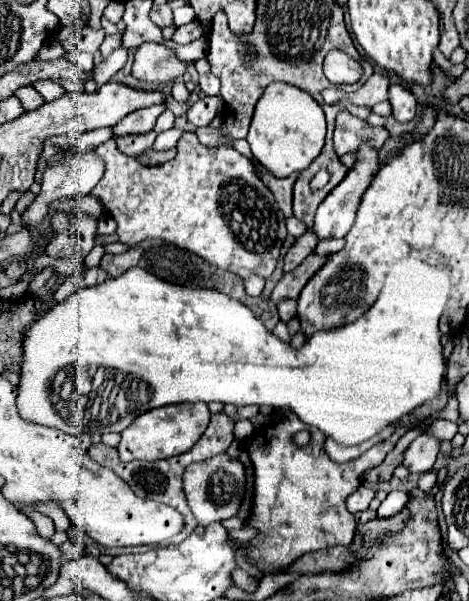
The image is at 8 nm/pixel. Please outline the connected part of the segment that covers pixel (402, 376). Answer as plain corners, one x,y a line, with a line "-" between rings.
406,258
390,270
376,304
362,318
358,318
356,322
346,324
342,328
336,328
336,330
316,332
310,336
310,340
304,342
304,346
300,350
292,350
288,344
284,344
272,332
268,332
264,328
262,320
256,318
238,300
234,300
222,292
216,292
216,290
196,290
196,288
168,284
164,280
158,280
154,274
150,274
142,268
130,268
128,272
124,272
118,278
108,278
102,284
78,288
74,294
70,294
62,302
56,302
50,310
46,310
38,320
32,322
32,326
24,334
24,348
22,348
24,362
20,366
16,406
18,406
20,416
24,416
24,420
28,420
28,422
50,426
50,428
60,428
62,432
68,432
68,434
88,432
88,434
100,434
100,436
106,432
126,430
126,426
136,416
144,414
152,408
180,404
180,402
198,402
198,400
200,402
214,402
216,400
222,404
236,404
236,406
248,406
248,404
288,406
292,412
298,414
298,418
304,424
316,426
318,430
322,430
328,438
336,440
338,444
354,446
354,444
360,444
360,442
372,438
382,428
386,428
386,426
394,424
396,420
400,420
402,416
410,414
422,402
440,394
440,384
444,382
444,374
446,374
446,360
442,358
438,320
440,320
440,314
446,306
446,298
448,298
448,290
450,290
446,286
446,280
448,280
448,274
444,274
442,270
428,266
420,260

